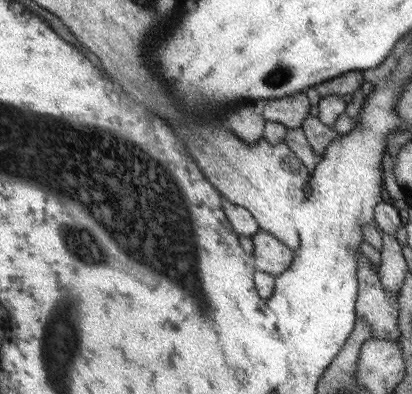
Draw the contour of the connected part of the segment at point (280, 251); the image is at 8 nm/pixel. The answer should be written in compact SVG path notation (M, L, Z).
M259 229L252 238L255 269L274 278L283 275L290 267L295 253L270 233Z

